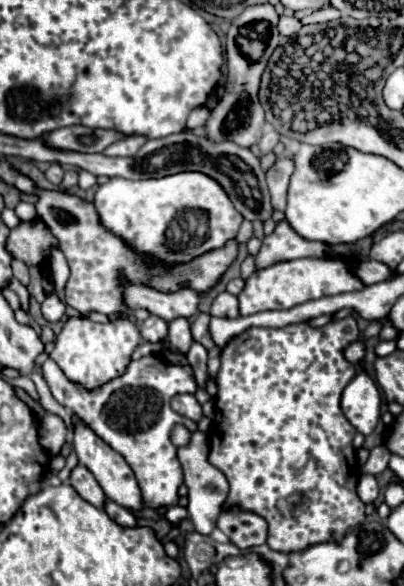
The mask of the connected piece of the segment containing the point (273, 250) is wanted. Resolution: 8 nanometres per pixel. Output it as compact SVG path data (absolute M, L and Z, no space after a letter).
M286 220L276 222L276 228L270 236L264 236L262 248L256 256L258 268L272 266L280 260L294 260L294 258L306 258L306 256L316 256L322 258L326 256L326 244L322 242L310 242L296 234L292 226Z

